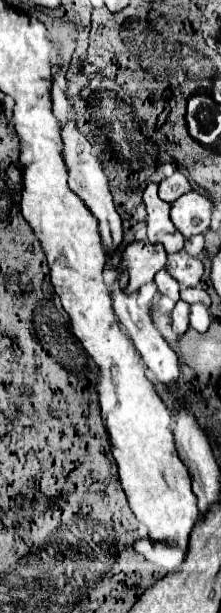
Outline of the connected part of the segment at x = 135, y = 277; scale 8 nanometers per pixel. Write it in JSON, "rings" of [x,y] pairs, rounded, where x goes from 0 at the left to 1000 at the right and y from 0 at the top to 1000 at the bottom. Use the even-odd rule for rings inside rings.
{"rings":[[[670,390],[588,396],[552,423],[552,439],[561,442],[579,439],[588,449],[579,475],[615,478],[652,462],[679,462],[697,449],[742,436],[751,436],[751,409],[724,396],[697,400]]]}

